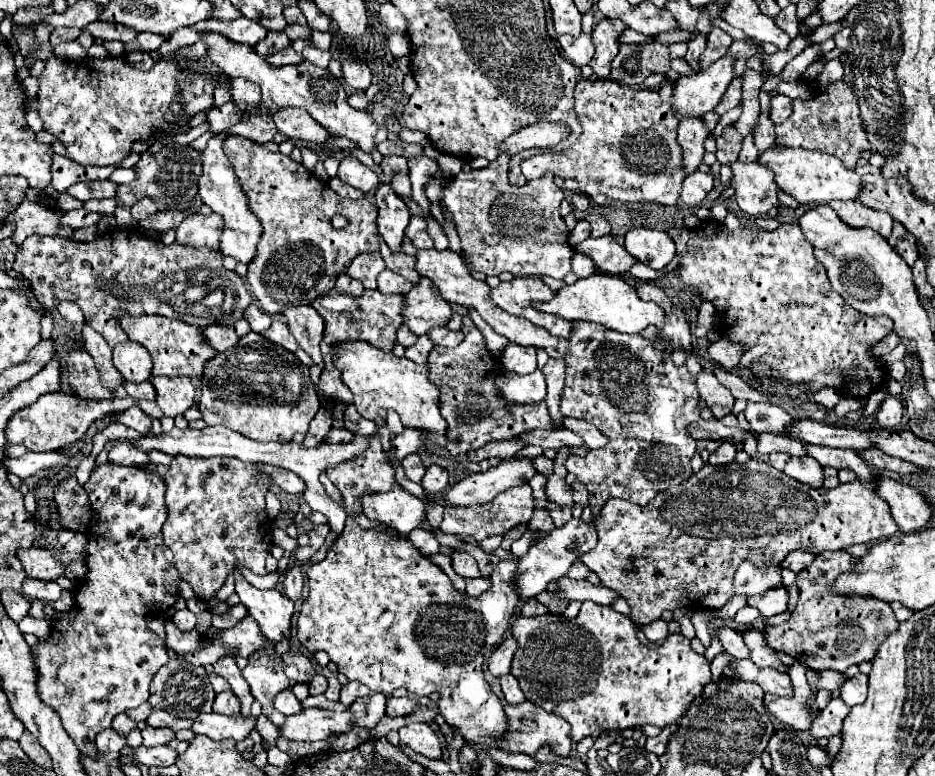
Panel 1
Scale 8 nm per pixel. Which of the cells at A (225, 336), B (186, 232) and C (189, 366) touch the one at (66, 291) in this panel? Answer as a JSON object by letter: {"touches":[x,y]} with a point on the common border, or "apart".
{"A":{"touches":[217,324]},"B":{"touches":[196,248]},"C":{"touches":[152,314]}}

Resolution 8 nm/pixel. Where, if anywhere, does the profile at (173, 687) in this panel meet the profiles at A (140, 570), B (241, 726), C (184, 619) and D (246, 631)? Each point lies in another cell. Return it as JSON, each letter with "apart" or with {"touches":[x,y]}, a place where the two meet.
{"A":{"touches":[153,677]},"B":{"touches":[201,712]},"C":"apart","D":{"touches":[191,662]}}

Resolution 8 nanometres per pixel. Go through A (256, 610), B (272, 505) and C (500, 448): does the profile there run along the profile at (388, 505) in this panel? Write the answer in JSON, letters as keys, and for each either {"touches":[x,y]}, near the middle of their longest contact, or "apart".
{"A":"apart","B":"apart","C":"apart"}

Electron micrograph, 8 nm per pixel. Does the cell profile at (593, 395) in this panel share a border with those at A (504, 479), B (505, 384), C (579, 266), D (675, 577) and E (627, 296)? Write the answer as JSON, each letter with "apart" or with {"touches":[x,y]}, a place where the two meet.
{"A":"apart","B":"apart","C":"apart","D":{"touches":[635,503]},"E":{"touches":[605,326]}}

